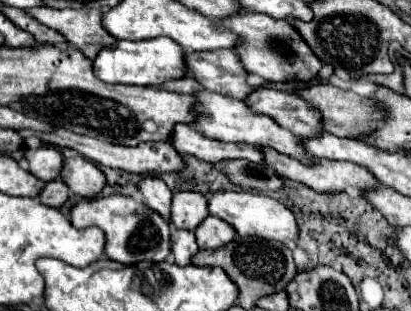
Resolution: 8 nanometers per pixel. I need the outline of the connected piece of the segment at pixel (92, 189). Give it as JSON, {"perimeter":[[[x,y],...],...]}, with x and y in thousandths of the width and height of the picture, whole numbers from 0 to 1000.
{"perimeter":[[[197,498],[163,511],[153,524],[148,576],[182,627],[197,627],[197,633],[231,633],[255,601],[251,550]]]}

